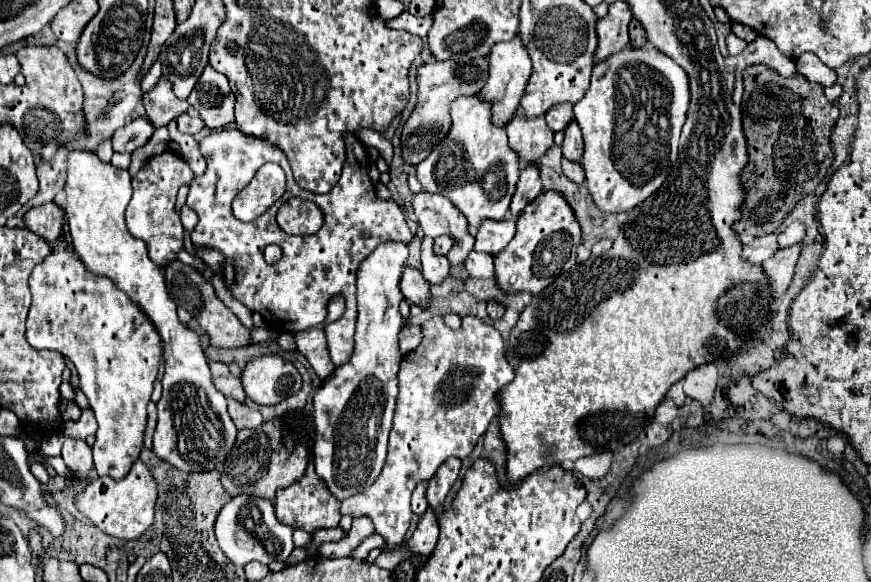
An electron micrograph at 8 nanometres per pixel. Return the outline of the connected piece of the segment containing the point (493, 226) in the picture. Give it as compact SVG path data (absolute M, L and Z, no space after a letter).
M483 219L481 227L475 235L475 251L495 255L501 249L505 249L505 245L511 241L513 235L515 235L513 219L503 219L503 221Z

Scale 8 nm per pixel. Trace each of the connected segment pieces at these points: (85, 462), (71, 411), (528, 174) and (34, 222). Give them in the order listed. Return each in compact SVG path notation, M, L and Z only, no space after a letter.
M67 437L63 443L63 459L67 467L77 473L79 481L87 481L91 477L91 469L93 469L91 447L83 439Z
M66 399L61 400L59 408L63 421L77 421L81 416L81 409L79 406Z
M527 163L521 169L521 179L517 183L517 191L511 201L511 209L509 209L511 217L517 219L517 213L521 213L521 209L525 209L525 205L531 199L535 199L541 191L543 191L543 183L541 183L541 175L539 175L539 165Z
M47 203L41 207L33 207L23 215L25 227L43 237L47 243L55 243L61 237L63 223L65 223L65 213L59 205Z

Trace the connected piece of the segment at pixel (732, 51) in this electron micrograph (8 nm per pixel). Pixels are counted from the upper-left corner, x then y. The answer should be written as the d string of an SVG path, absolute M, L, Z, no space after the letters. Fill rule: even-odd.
M729 33L729 35L727 35L727 49L729 49L729 55L739 55L745 47L747 47L747 43L745 43L743 39L739 39L735 33Z

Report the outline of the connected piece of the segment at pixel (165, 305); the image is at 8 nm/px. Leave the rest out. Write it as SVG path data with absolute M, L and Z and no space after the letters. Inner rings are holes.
M71 149L67 153L65 193L67 193L67 201L65 201L63 209L65 209L67 219L69 219L69 231L71 231L73 247L81 255L87 269L91 269L93 273L99 273L99 275L111 277L111 281L115 281L115 285L121 291L125 291L137 305L141 305L141 309L147 313L147 317L151 317L151 321L155 321L155 327L159 329L159 335L163 337L165 375L161 381L163 383L163 397L157 403L157 429L153 435L155 455L161 457L163 461L175 465L177 469L183 469L183 471L195 471L195 469L197 471L211 471L211 469L221 471L223 461L225 461L227 453L231 451L231 445L235 443L237 427L227 413L225 397L215 389L215 385L211 381L207 357L199 345L197 333L193 333L189 327L185 327L177 317L177 305L165 289L163 269L157 267L149 259L145 243L141 239L135 239L125 227L123 213L125 213L125 207L129 205L129 199L133 195L129 171L101 161L93 151Z

